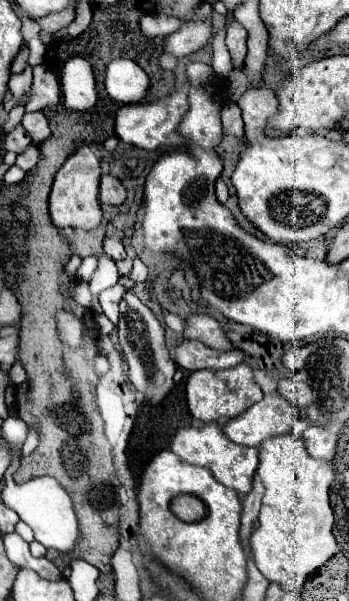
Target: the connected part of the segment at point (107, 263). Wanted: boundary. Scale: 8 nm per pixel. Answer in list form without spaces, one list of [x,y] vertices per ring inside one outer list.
[[[107,254],[99,256],[97,270],[93,272],[93,276],[91,276],[91,280],[89,280],[89,288],[91,288],[93,296],[95,296],[93,312],[101,312],[101,306],[99,306],[99,302],[97,302],[99,292],[105,290],[105,288],[109,288],[109,286],[113,286],[113,284],[117,284],[117,280],[119,280],[119,272],[117,272],[115,262],[113,262]]]

